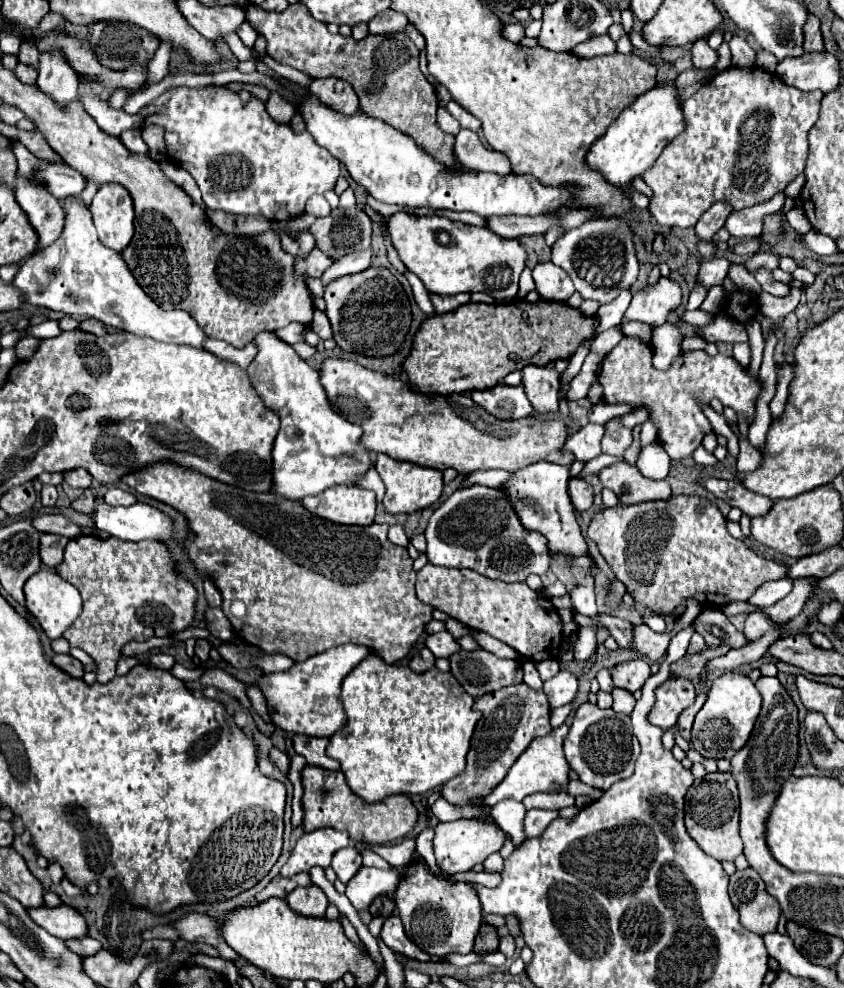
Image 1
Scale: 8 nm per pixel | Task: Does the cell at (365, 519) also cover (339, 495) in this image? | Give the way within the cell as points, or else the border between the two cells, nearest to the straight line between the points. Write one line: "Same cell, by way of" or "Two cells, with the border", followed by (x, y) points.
Same cell, by way of (350, 510)

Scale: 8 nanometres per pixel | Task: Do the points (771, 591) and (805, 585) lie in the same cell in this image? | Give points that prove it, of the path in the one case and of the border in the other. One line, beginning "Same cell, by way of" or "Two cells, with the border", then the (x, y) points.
Two cells, with the border (764, 610), (771, 608), (776, 602), (785, 598), (792, 591), (793, 581)

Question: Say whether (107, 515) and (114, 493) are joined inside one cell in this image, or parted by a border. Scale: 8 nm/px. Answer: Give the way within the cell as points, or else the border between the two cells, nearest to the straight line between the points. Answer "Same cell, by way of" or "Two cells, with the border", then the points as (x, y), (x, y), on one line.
Two cells, with the border (101, 500), (103, 500), (106, 504), (109, 504), (109, 506), (125, 507), (132, 506), (132, 504), (135, 504), (138, 501)

